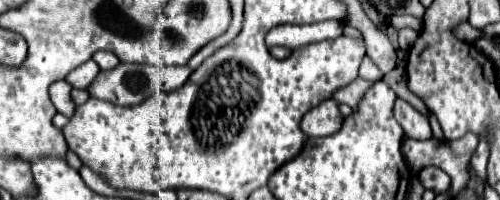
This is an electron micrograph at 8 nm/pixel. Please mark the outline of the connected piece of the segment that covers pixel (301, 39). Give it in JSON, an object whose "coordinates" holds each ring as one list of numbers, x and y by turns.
{"coordinates":[[333,19,319,21,319,23,309,23,309,25,285,23,285,25,273,27,267,33,265,41,267,41,267,47,283,45,283,47,295,49,295,47,301,47,301,45,309,45,309,43,339,37,343,33,343,27,345,25,341,21,333,21]]}

